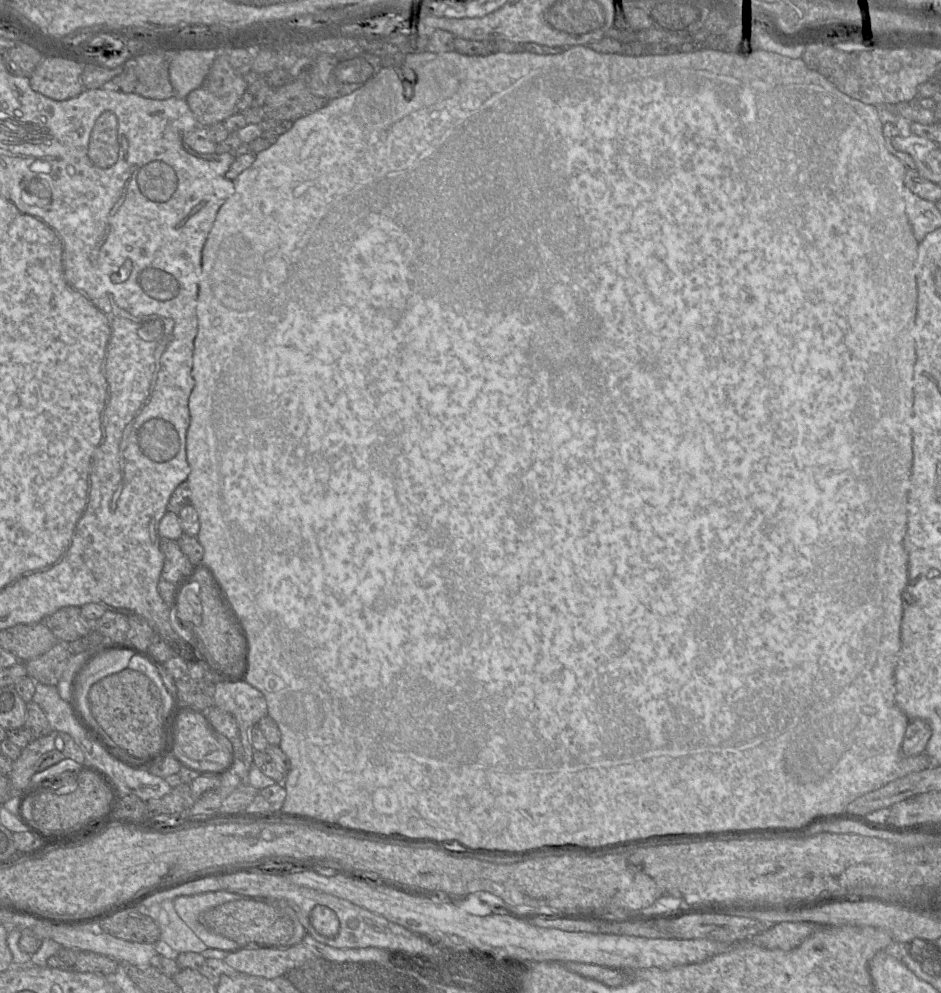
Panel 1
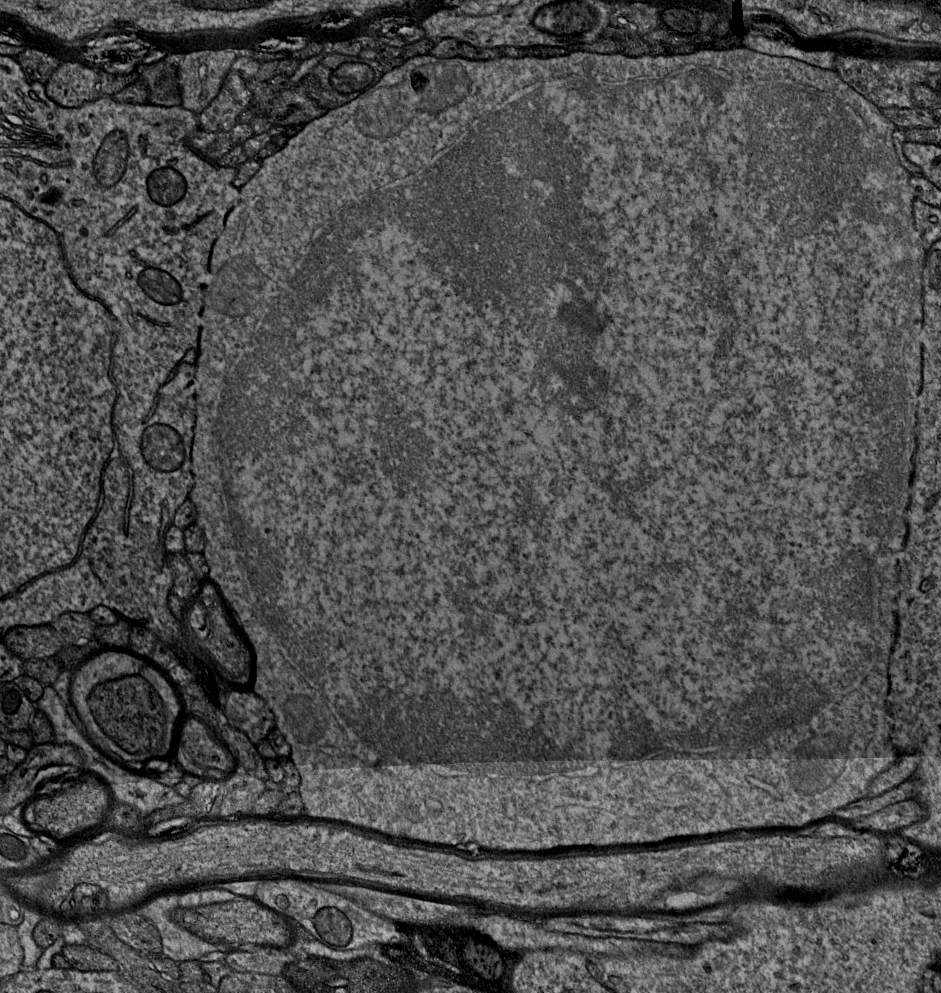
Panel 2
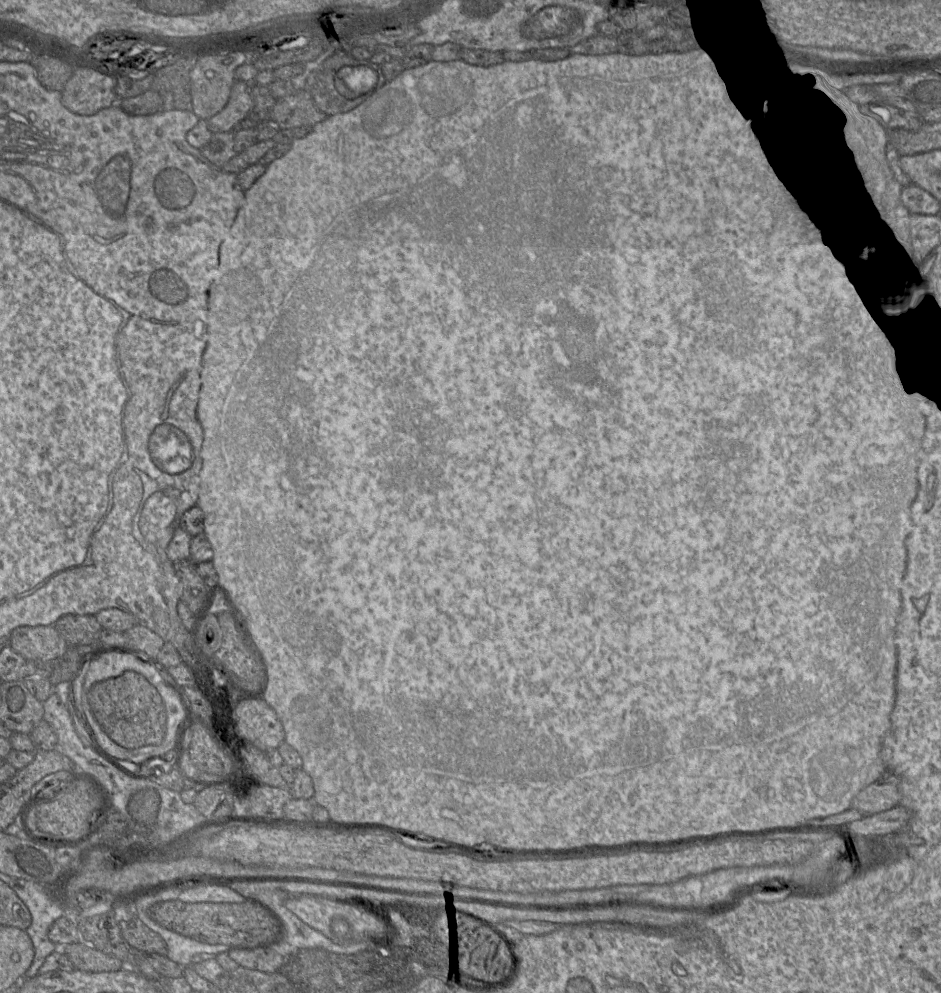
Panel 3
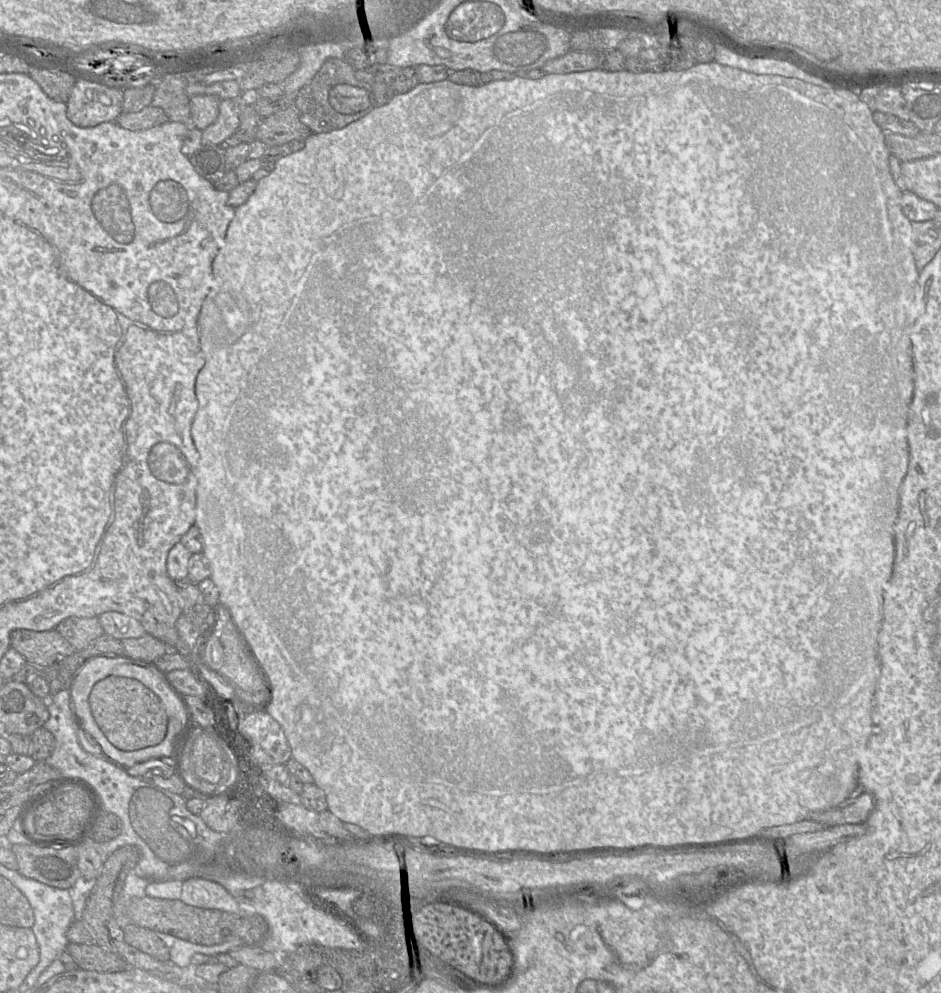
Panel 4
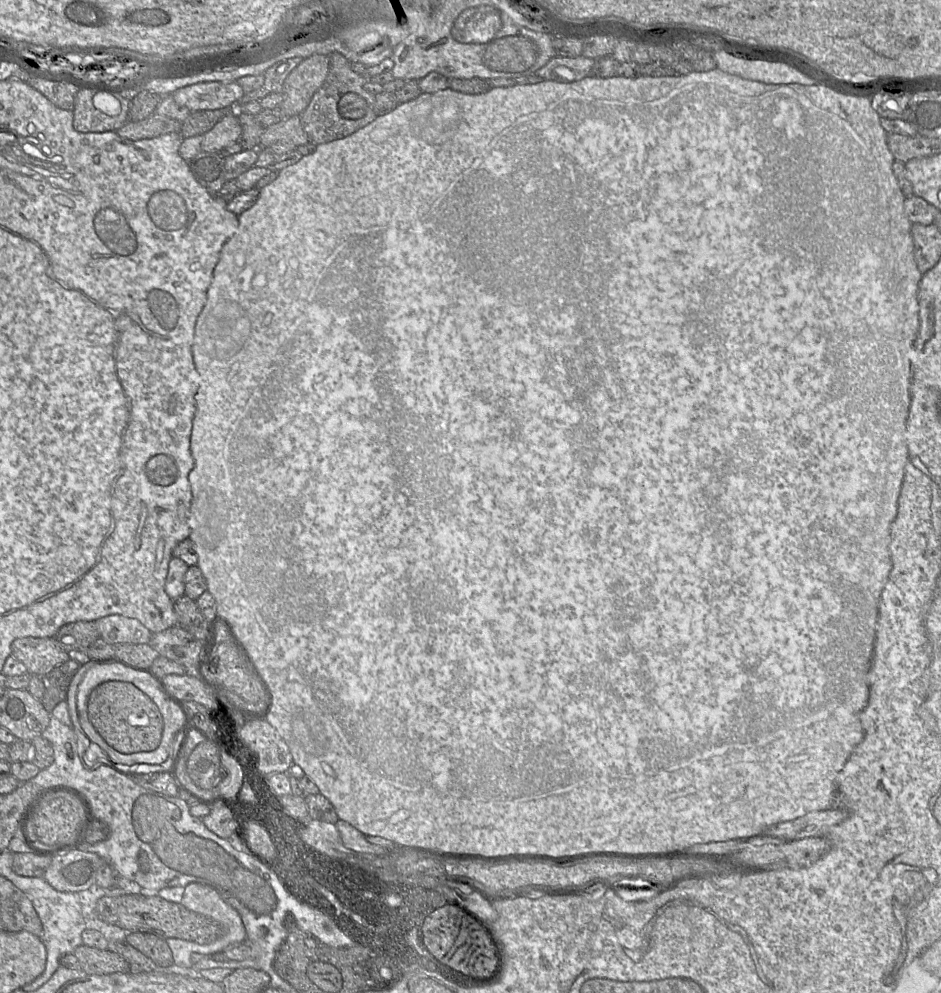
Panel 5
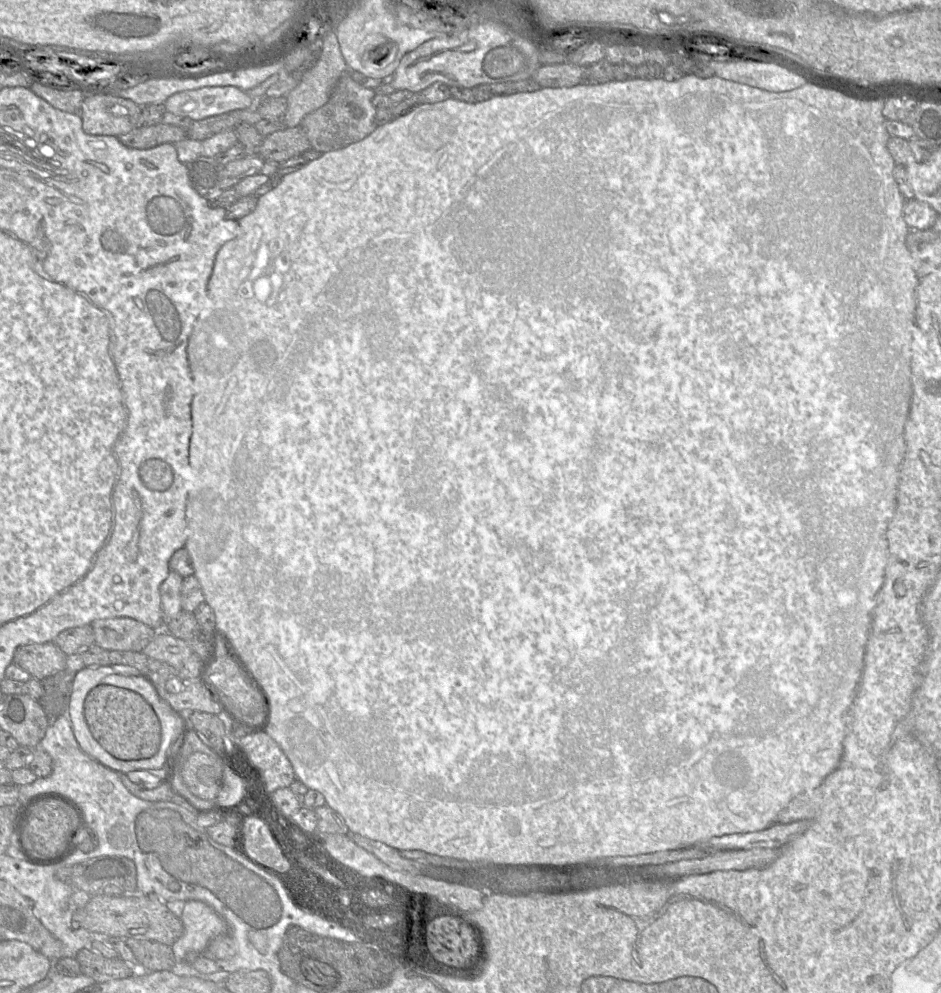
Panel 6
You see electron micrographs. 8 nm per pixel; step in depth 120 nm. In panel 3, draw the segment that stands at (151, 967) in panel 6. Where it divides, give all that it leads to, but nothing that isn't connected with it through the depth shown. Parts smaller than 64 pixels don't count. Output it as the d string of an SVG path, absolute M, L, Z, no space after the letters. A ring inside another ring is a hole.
M138 917L119 923L124 939L137 950L167 955L163 938L147 927Z

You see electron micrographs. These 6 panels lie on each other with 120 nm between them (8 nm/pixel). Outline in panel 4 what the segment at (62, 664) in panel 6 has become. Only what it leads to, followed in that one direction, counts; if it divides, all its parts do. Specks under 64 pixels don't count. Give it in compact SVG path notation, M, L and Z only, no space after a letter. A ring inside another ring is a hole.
M16 629L9 637L9 644L27 663L37 667L48 667L72 650L67 640L56 629Z

